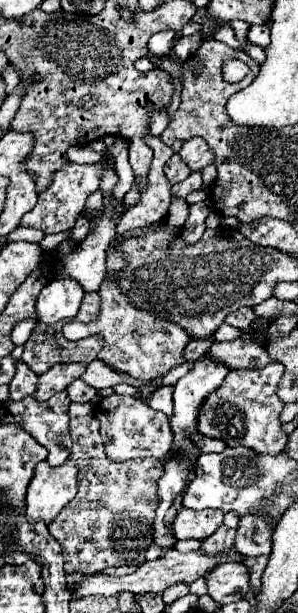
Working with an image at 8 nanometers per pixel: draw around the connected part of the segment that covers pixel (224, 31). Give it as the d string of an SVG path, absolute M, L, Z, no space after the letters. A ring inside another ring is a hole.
M218 24L218 28L216 30L212 30L214 34L212 34L212 38L214 40L224 40L224 44L230 44L232 48L240 48L242 50L242 44L236 40L236 36L234 36L234 30L232 30L232 26L230 24Z

